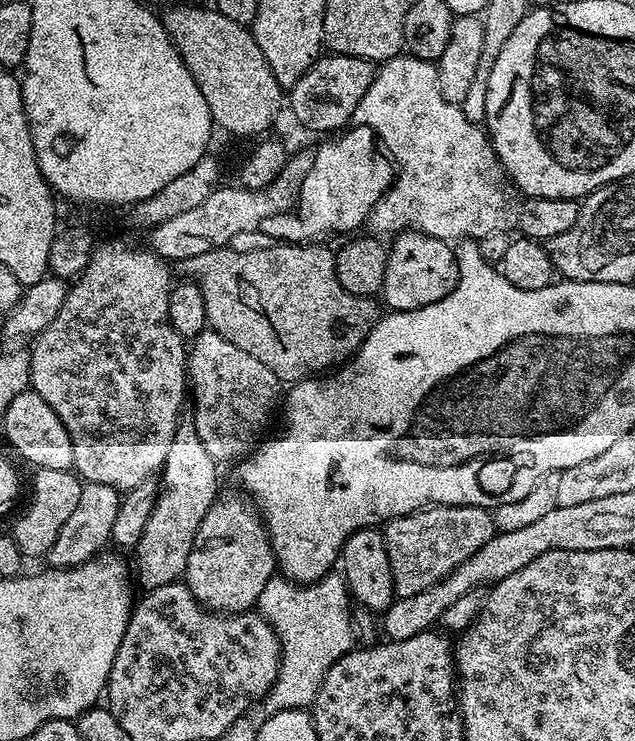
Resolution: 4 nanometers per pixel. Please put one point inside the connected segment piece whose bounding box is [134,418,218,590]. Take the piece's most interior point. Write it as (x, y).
(188, 478)

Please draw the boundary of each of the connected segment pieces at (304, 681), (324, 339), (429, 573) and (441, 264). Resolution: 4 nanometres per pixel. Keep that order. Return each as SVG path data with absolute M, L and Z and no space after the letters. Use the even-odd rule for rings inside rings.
M280 574L272 576L270 582L266 582L266 587L260 595L258 611L271 624L277 638L280 639L282 655L276 680L262 701L265 717L287 708L307 709L318 694L326 670L330 670L330 666L338 657L352 651L354 647L353 609L348 608L348 604L350 605L348 585L340 574L323 576L315 584L298 584L295 580L289 580Z
M278 242L269 248L246 250L245 252L236 252L230 246L215 248L206 254L198 254L194 258L179 261L178 268L184 271L185 277L195 280L197 286L202 290L202 302L206 304L206 318L211 331L222 334L222 338L226 338L226 342L234 342L234 346L238 346L238 350L246 350L246 354L258 358L258 362L262 362L262 366L270 366L270 370L274 370L274 374L280 381L295 382L315 377L317 374L327 373L337 366L347 364L356 355L356 351L362 346L362 342L368 337L378 319L376 300L371 296L352 294L346 290L345 286L342 286L339 274L335 272L336 252L332 248L331 250L323 248L322 245L323 243L320 242Z
M434 504L405 516L389 520L382 528L390 570L394 574L396 596L422 594L440 580L444 580L466 558L478 554L490 542L498 529L493 513L478 506L446 506Z
M411 230L399 233L393 240L396 241L387 249L388 265L382 289L382 297L391 311L418 310L422 306L430 306L430 302L446 298L446 294L454 290L460 281L460 265L449 241Z

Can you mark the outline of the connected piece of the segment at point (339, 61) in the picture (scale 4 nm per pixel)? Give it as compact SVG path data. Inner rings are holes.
M321 55L290 89L292 116L302 127L309 128L312 132L335 133L355 117L358 102L362 102L362 94L370 90L370 82L374 77L376 68L373 61L363 60L357 56Z

